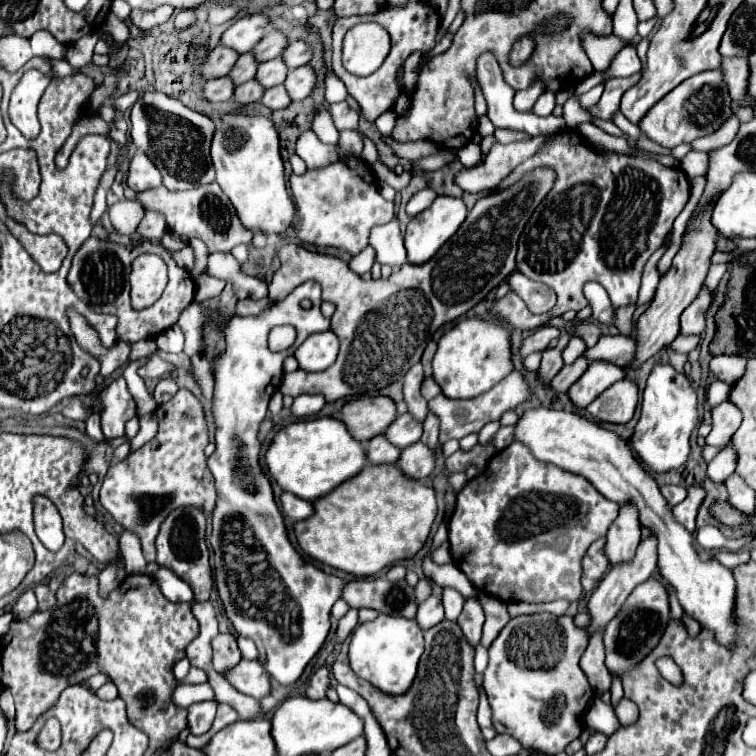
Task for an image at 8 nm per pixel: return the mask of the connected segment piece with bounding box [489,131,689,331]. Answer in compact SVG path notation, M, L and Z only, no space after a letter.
M567 131L555 135L499 187L519 181L535 167L553 167L557 181L525 225L525 235L519 239L517 271L553 287L557 303L549 313L533 315L517 295L505 295L493 303L489 315L513 329L537 329L565 311L583 309L583 283L587 281L601 283L613 307L635 305L647 259L663 245L675 217L689 201L687 175L681 169L667 169L657 161L633 159L615 151L601 155L581 135Z

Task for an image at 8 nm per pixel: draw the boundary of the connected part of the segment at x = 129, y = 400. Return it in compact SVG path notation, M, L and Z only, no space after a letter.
M113 379L101 391L95 391L101 403L101 429L107 439L123 437L125 423L135 415L135 401L127 391L125 379Z

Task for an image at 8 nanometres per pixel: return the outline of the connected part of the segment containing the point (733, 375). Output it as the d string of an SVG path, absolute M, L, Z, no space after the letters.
M721 355L721 357L713 357L709 361L709 373L715 379L733 385L741 377L741 371L745 369L745 365L747 365L745 357L737 357L737 355L727 357L727 355Z

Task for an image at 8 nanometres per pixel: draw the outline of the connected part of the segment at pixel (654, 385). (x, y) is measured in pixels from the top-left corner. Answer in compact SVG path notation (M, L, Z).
M655 365L647 377L641 403L641 417L631 439L639 457L653 471L659 473L681 467L687 461L689 435L697 427L697 423L697 395L689 379L683 373L675 371L671 365Z

